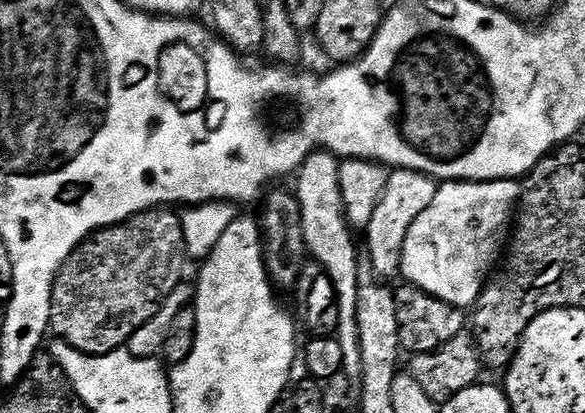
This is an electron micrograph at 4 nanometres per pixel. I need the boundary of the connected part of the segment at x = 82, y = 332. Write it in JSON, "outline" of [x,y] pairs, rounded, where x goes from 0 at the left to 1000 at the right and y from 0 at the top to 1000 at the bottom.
{"outline":[[[294,504],[246,508],[239,518],[231,518],[227,528],[217,528],[214,538],[203,538],[200,547],[181,547],[178,554],[164,559],[137,588],[137,596],[109,632],[106,649],[97,659],[96,685],[89,700],[89,785],[85,799],[91,811],[96,809],[94,816],[101,826],[120,833],[144,857],[185,857],[191,847],[217,840],[222,814],[229,814],[229,804],[236,804],[236,794],[243,794],[243,785],[250,785],[250,775],[256,775],[263,765],[263,755],[270,755],[270,746],[280,734],[284,717],[291,717],[291,707],[297,707],[297,697],[316,671],[315,542],[309,521],[299,518],[301,513]]]}

